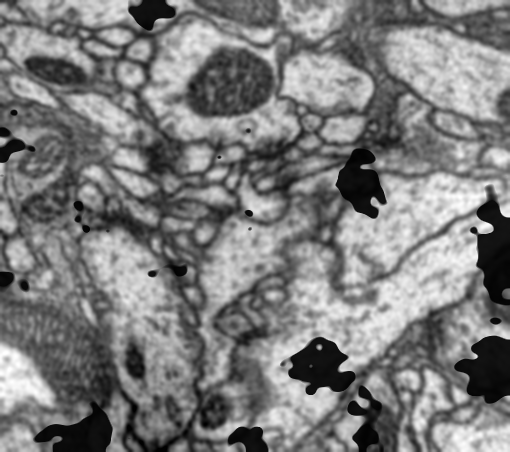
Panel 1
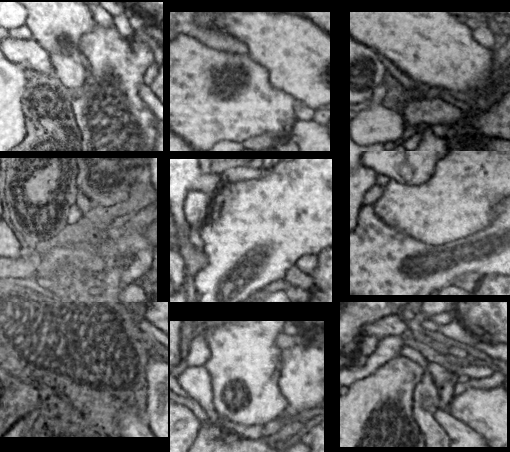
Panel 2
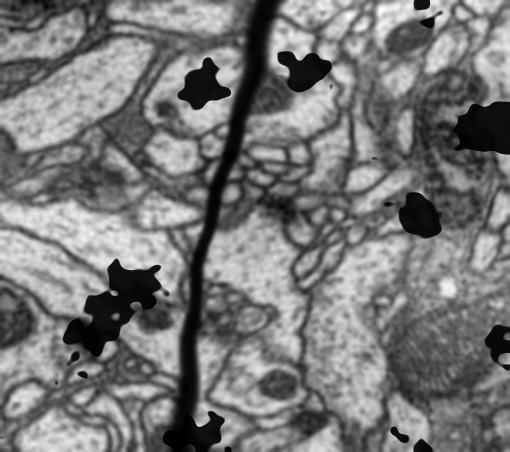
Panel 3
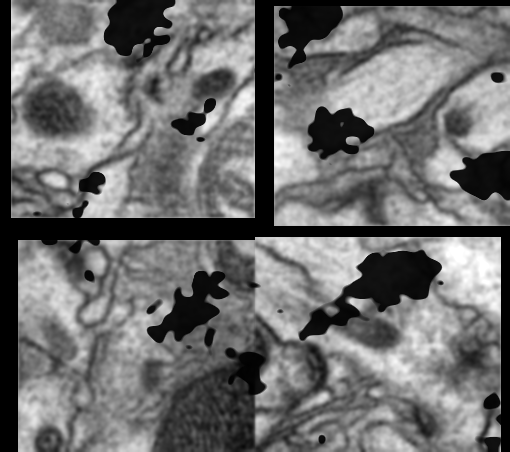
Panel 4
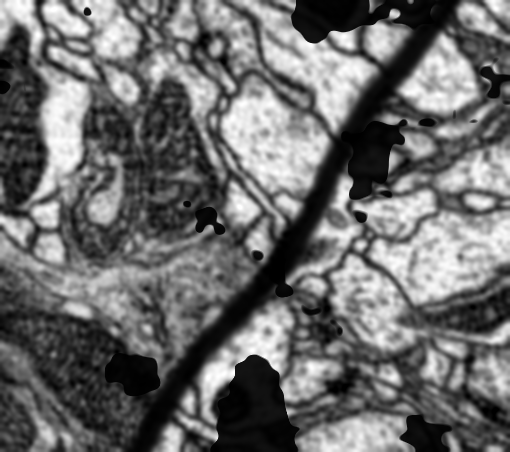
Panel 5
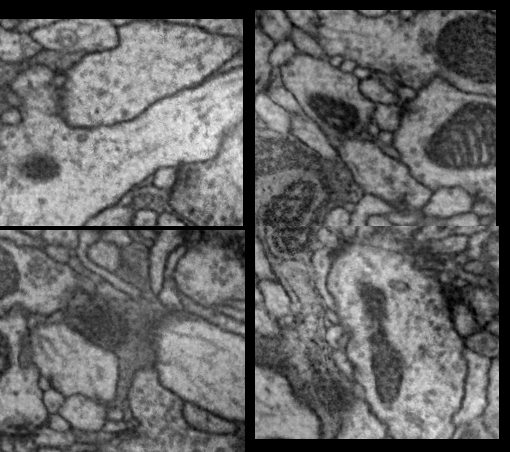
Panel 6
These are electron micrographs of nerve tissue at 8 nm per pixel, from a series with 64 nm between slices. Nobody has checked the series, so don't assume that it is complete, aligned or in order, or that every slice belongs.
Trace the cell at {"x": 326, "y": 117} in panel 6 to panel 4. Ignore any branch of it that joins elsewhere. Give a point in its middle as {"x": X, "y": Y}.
{"x": 221, "y": 64}

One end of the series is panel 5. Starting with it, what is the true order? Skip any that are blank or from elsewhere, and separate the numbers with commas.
5, 2, 4, 3, 1, 6

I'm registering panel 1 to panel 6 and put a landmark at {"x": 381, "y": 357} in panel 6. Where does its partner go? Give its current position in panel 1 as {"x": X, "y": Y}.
{"x": 125, "y": 330}

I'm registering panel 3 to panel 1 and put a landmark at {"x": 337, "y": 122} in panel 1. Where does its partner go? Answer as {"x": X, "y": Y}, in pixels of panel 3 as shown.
{"x": 184, "y": 147}

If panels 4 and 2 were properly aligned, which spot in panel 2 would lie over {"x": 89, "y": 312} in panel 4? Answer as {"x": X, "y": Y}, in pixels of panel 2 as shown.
{"x": 201, "y": 257}

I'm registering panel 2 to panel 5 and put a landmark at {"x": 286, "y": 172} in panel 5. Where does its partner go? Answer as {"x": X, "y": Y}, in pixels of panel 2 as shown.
{"x": 222, "y": 122}

